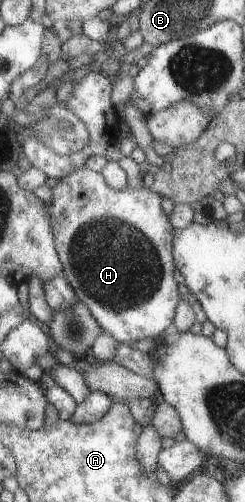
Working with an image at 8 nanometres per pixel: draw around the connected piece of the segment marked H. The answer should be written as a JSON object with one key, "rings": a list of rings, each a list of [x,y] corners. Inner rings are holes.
{"rings":[[[83,166],[59,180],[55,187],[52,188],[51,200],[49,203],[46,203],[47,211],[49,211],[51,219],[53,219],[55,243],[57,243],[59,259],[62,259],[63,262],[64,276],[67,278],[69,285],[71,285],[71,289],[77,293],[80,301],[87,304],[87,307],[89,307],[91,313],[93,313],[95,319],[101,325],[103,332],[111,335],[120,344],[135,343],[135,341],[141,341],[141,339],[161,339],[170,327],[174,325],[177,307],[183,298],[179,294],[179,285],[175,281],[174,275],[177,268],[174,262],[174,227],[171,225],[169,216],[165,215],[165,211],[161,207],[161,196],[161,194],[143,187],[135,189],[127,186],[125,189],[121,189],[121,191],[115,191],[106,182],[101,172]]]}

